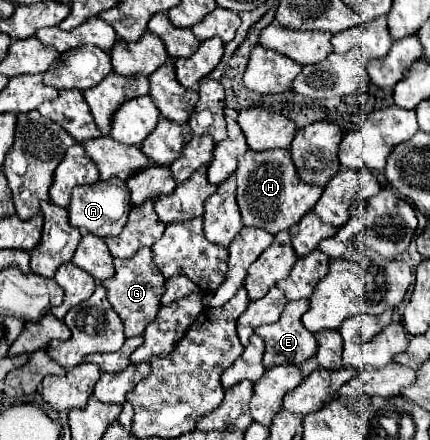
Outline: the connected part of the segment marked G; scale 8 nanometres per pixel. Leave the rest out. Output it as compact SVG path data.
M140 248L132 258L128 260L114 260L116 274L110 280L104 280L102 286L108 292L108 302L118 312L118 316L124 322L124 334L126 338L142 336L144 328L154 320L160 308L160 298L164 294L164 276L158 272L156 264L152 262L150 248Z

